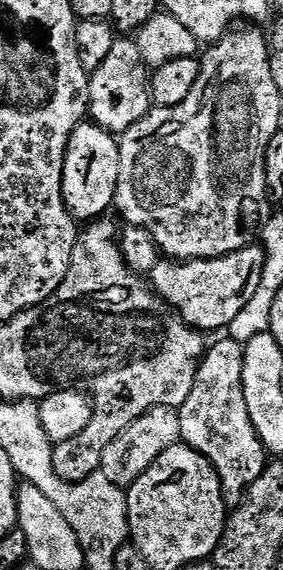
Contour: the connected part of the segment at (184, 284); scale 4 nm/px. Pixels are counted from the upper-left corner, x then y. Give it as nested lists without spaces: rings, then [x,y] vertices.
[[[262,246],[242,247],[231,255],[216,259],[161,261],[149,273],[149,283],[167,306],[177,309],[183,322],[200,333],[222,332],[257,291],[261,281],[264,250]]]

